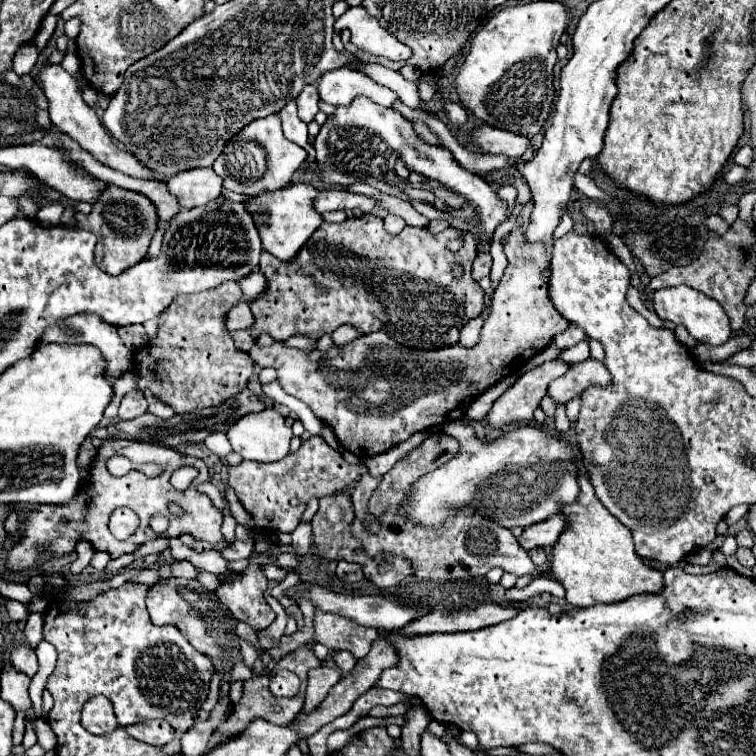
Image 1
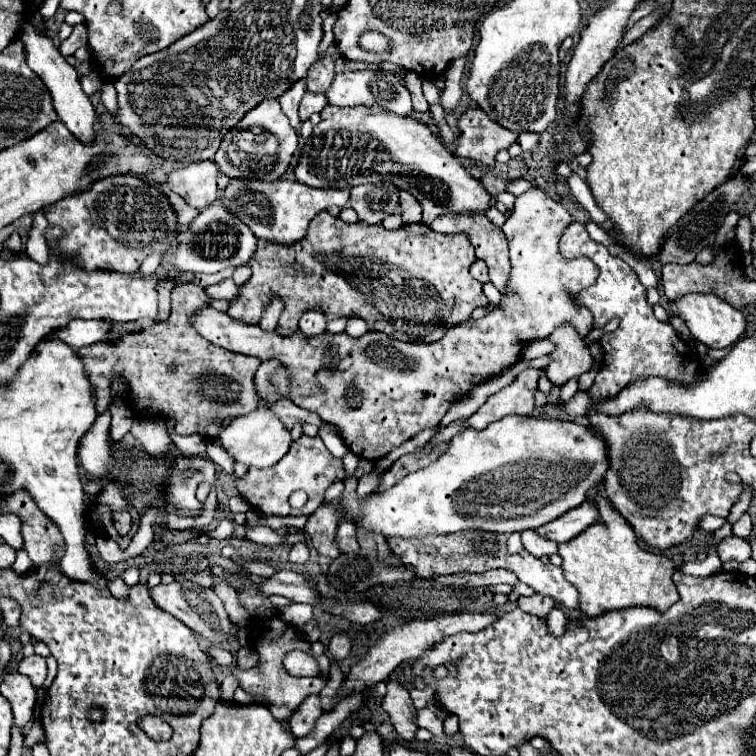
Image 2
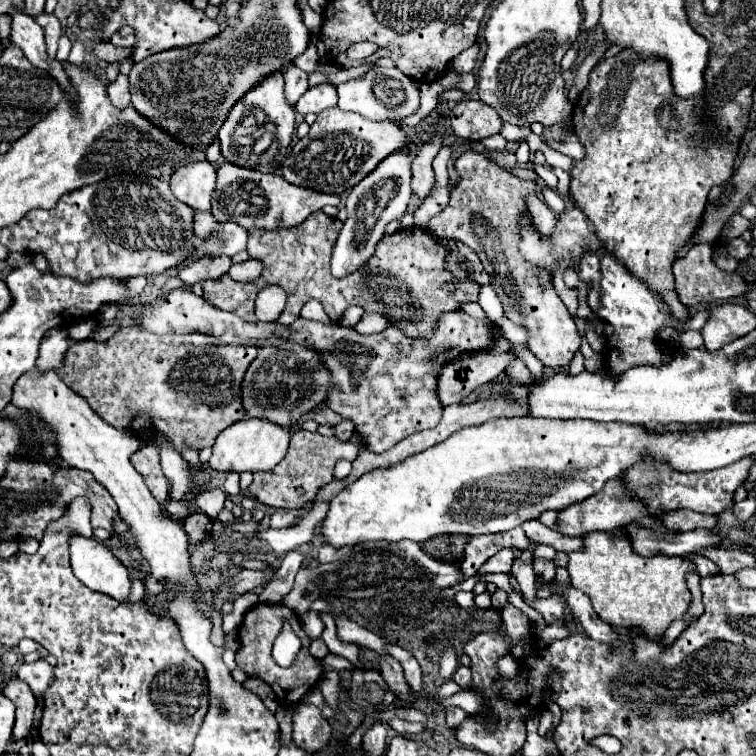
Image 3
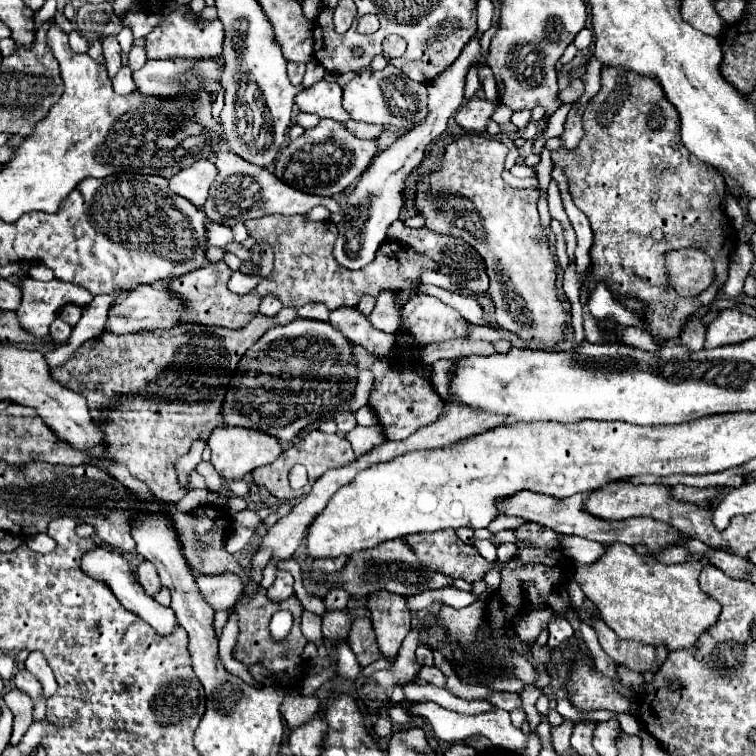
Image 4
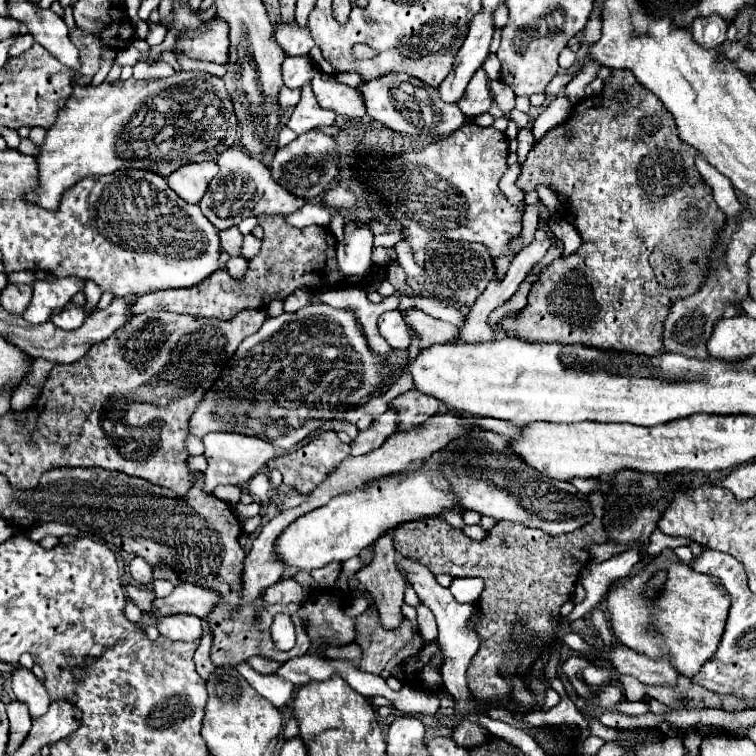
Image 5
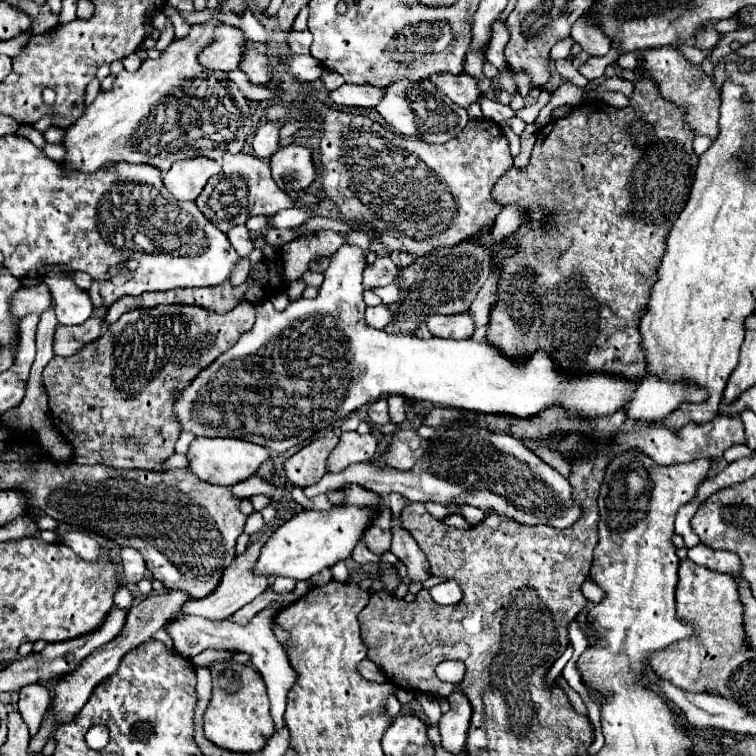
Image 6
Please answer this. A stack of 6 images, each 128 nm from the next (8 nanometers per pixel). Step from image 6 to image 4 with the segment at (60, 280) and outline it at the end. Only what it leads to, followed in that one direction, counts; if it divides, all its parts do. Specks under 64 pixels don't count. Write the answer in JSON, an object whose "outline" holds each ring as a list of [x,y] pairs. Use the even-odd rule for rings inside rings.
{"outline":[[[56,318],[50,326],[50,338],[54,344],[64,344],[68,340],[70,332],[72,332],[72,328],[66,322],[62,322],[60,318]]]}

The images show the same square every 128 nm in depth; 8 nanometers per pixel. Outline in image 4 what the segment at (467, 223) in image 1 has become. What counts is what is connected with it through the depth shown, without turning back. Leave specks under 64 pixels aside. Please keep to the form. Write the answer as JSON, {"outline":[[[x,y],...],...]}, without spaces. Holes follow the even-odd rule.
{"outline":[[[324,118],[314,128],[306,130],[298,140],[292,140],[280,152],[274,166],[274,174],[284,184],[296,190],[318,196],[334,196],[356,182],[356,178],[372,164],[376,150],[378,150],[376,140],[356,138],[352,132],[348,132],[344,122]]]}

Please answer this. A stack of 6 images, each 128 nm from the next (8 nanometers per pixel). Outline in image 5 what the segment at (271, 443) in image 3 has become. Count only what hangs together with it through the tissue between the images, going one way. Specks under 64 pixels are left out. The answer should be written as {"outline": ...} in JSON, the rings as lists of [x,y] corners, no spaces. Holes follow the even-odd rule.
{"outline":[[[212,432],[204,436],[208,470],[204,472],[204,492],[212,492],[218,484],[234,484],[244,486],[254,474],[266,468],[266,462],[276,456],[276,448],[260,438],[250,438],[234,432]]]}

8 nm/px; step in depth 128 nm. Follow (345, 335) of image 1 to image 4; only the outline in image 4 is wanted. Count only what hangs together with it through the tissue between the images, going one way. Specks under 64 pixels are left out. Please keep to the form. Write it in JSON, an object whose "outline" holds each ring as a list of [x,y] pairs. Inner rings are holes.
{"outline":[[[382,292],[376,300],[376,306],[372,310],[372,314],[368,316],[370,324],[382,332],[394,334],[396,332],[396,324],[400,324],[400,314],[392,302],[392,294],[390,292]]]}

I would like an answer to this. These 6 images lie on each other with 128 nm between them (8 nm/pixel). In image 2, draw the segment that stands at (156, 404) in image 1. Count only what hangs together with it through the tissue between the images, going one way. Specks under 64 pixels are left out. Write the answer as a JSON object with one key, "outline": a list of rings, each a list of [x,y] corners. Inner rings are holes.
{"outline":[[[173,417],[165,418],[165,423],[170,438],[182,454],[194,456],[206,452],[206,441],[203,436],[199,434],[192,434],[190,436],[179,436],[175,434],[175,419]]]}

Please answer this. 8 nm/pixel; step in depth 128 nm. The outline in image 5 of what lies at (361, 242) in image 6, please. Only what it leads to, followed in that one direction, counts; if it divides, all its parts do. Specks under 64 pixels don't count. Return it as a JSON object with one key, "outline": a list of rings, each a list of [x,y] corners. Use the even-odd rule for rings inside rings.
{"outline":[[[394,230],[394,232],[388,232],[388,234],[380,234],[376,236],[376,246],[394,246],[398,240],[404,238],[404,232],[402,230]]]}

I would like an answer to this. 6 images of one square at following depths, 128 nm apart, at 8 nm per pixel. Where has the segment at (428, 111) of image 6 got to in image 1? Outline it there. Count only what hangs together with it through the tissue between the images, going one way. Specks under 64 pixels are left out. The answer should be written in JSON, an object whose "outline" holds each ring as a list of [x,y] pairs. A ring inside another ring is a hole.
{"outline":[[[350,68],[326,72],[318,80],[318,92],[322,102],[334,104],[334,106],[348,106],[352,102],[352,96],[358,96],[358,94],[368,96],[372,102],[380,106],[392,106],[392,102],[396,100],[394,92],[388,92],[388,90],[384,92],[380,84],[368,80],[368,76]]]}

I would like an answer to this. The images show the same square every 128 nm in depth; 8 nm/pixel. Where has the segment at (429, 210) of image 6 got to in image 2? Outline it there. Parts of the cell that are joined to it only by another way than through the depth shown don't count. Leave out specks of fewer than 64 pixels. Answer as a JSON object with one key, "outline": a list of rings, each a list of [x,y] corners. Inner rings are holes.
{"outline":[[[488,172],[488,174],[482,178],[482,184],[484,184],[484,188],[490,192],[492,197],[496,197],[503,193],[504,190],[506,190],[506,184],[508,184],[508,182],[510,182],[508,178],[500,178],[500,176],[492,174],[492,172]],[[442,214],[438,216],[430,228],[442,234],[464,232],[472,240],[476,248],[476,258],[484,260],[490,268],[490,282],[504,292],[504,284],[508,280],[510,264],[508,264],[508,242],[498,226],[494,226],[486,216],[460,216],[460,214]],[[564,324],[564,328],[554,332],[550,340],[554,340],[556,350],[550,354],[546,376],[554,386],[564,386],[568,380],[580,378],[584,372],[592,370],[594,360],[590,350],[584,346],[582,338],[576,336],[570,324]]]}

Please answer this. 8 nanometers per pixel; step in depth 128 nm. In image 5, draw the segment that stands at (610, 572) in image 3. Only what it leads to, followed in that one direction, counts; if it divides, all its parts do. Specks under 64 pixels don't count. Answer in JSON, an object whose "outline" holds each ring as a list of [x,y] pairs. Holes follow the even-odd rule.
{"outline":[[[664,550],[634,576],[612,582],[608,588],[606,606],[610,612],[612,632],[624,646],[650,658],[670,656],[676,672],[692,678],[710,660],[720,644],[724,620],[730,608],[730,596],[716,578],[692,570],[688,564],[680,562],[672,550]],[[660,570],[666,572],[666,582],[662,584],[658,596],[648,598],[646,586]]]}

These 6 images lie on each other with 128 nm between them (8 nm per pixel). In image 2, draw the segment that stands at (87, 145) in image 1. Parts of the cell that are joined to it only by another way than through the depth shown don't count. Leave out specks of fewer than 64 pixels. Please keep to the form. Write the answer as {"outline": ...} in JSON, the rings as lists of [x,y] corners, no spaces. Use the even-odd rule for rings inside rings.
{"outline":[[[26,24],[22,34],[20,34],[20,40],[24,42],[24,48],[26,48],[26,62],[28,66],[42,78],[42,82],[46,84],[46,88],[50,90],[50,96],[52,96],[52,106],[58,114],[58,120],[82,142],[82,144],[94,144],[96,142],[96,130],[94,130],[94,124],[96,124],[96,112],[94,112],[94,106],[90,102],[90,98],[84,94],[80,82],[78,82],[78,74],[74,70],[74,66],[70,66],[66,62],[66,58],[58,52],[58,48],[54,46],[54,42],[48,38],[48,36],[40,36],[36,34],[34,26],[32,24]]]}

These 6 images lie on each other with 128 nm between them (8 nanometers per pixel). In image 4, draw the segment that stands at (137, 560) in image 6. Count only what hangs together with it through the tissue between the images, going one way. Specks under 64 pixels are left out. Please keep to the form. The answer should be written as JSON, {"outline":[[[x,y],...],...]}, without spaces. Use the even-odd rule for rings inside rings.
{"outline":[[[142,562],[142,564],[138,566],[138,570],[136,570],[136,576],[138,576],[138,582],[142,584],[142,588],[144,588],[146,594],[154,596],[154,594],[160,590],[160,580],[158,580],[156,568],[152,568],[152,564]]]}

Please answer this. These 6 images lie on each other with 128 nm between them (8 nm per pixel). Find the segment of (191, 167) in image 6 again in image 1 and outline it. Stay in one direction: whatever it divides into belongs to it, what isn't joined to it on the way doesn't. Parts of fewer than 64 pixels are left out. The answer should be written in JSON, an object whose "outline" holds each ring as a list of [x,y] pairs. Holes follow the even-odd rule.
{"outline":[[[194,168],[172,176],[168,190],[178,198],[182,208],[196,208],[208,204],[222,194],[222,178],[212,168]]]}

